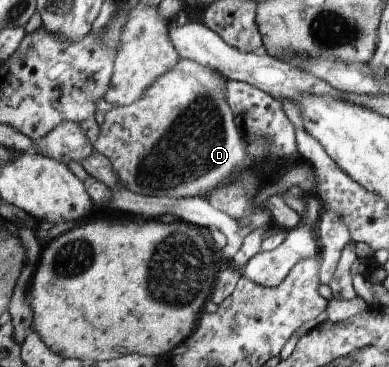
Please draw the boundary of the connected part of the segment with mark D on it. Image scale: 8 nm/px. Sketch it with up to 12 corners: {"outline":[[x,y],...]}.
{"outline":[[180,59],[94,148],[124,187],[211,196],[252,163],[227,78]]}

